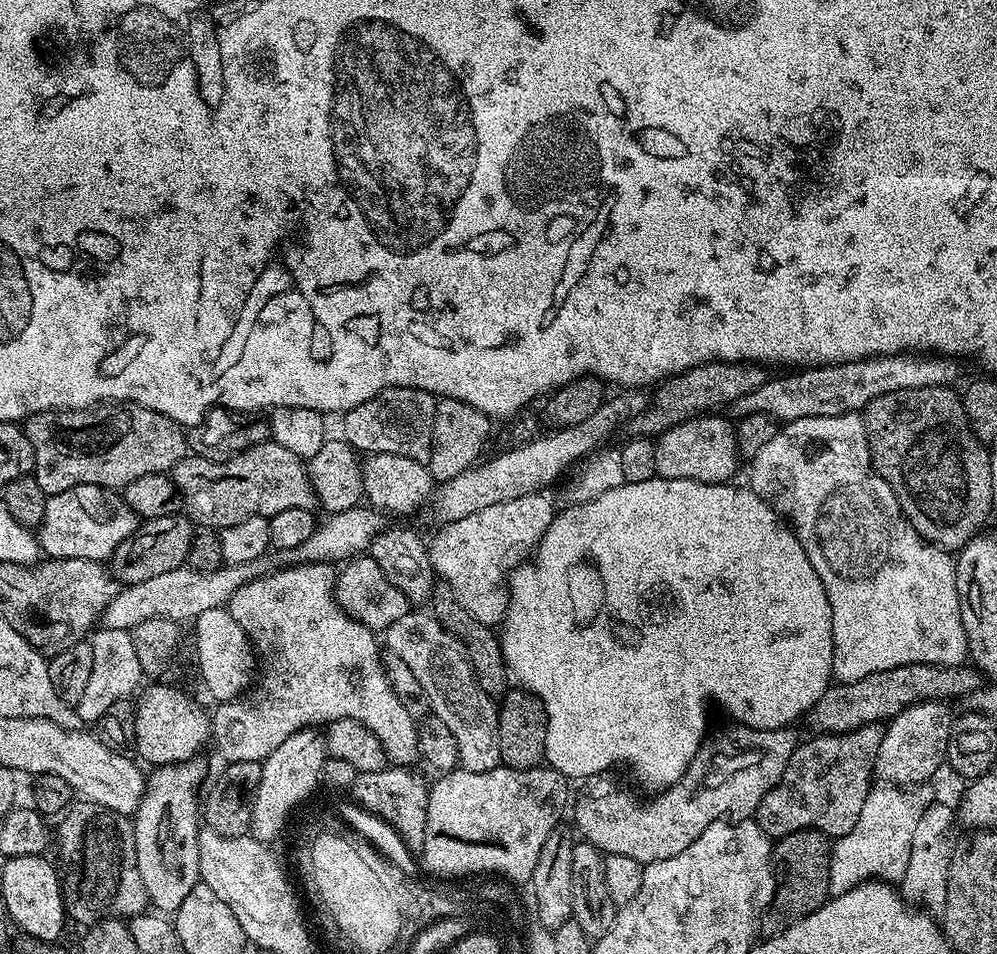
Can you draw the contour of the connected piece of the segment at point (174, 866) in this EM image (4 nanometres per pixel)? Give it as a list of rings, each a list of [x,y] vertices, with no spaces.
[[[185,762],[183,764],[165,764],[163,766],[157,767],[155,769],[156,772],[153,774],[153,776],[149,775],[147,777],[146,783],[144,785],[144,797],[140,800],[140,805],[138,806],[138,810],[134,814],[134,823],[133,823],[133,832],[134,832],[134,838],[136,839],[137,844],[137,862],[138,862],[138,871],[142,876],[142,881],[144,881],[146,886],[146,894],[148,895],[151,907],[155,909],[157,913],[160,914],[175,914],[178,910],[178,906],[182,906],[182,898],[186,898],[186,894],[190,894],[190,890],[194,890],[194,886],[196,884],[201,883],[200,879],[200,833],[202,831],[202,808],[201,805],[198,803],[198,796],[196,800],[196,784],[200,784],[204,780],[204,772],[202,769],[199,768],[198,765],[196,765],[196,762]]]

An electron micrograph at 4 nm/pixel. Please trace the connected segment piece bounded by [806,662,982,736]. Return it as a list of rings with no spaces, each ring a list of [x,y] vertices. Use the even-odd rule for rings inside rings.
[[[968,662],[954,668],[944,668],[940,664],[907,664],[890,670],[878,670],[878,674],[866,674],[866,678],[858,678],[858,682],[833,683],[806,713],[806,720],[816,727],[817,733],[837,736],[867,724],[893,720],[902,714],[902,710],[927,700],[948,702],[951,696],[966,698],[981,686],[981,672]]]

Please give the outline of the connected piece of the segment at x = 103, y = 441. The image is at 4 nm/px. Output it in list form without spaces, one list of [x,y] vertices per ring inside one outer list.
[[[105,402],[99,405],[95,410],[57,410],[55,412],[44,412],[44,420],[36,420],[36,424],[25,423],[22,429],[33,446],[34,477],[38,482],[38,486],[40,486],[48,496],[62,494],[62,490],[70,490],[74,486],[82,486],[83,484],[93,484],[94,486],[102,486],[103,488],[122,490],[130,482],[134,482],[146,474],[158,474],[159,472],[165,474],[171,473],[175,465],[179,463],[181,459],[188,456],[190,452],[190,440],[189,437],[184,437],[185,429],[181,427],[181,425],[176,424],[170,418],[166,418],[162,413],[150,410],[141,404]]]

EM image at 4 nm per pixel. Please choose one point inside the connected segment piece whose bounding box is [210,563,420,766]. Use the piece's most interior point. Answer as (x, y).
(319, 664)

